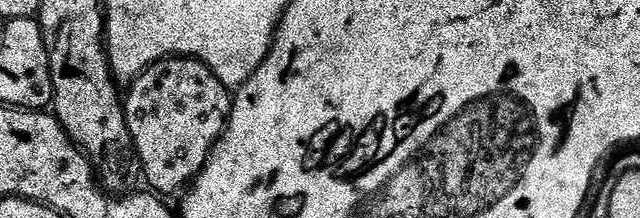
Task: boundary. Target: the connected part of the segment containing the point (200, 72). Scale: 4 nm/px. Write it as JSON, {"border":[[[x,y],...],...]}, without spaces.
{"border":[[[165,57],[152,63],[137,79],[133,79],[123,96],[124,116],[140,158],[143,178],[147,186],[161,196],[183,192],[206,165],[212,147],[224,134],[228,114],[232,112],[233,92],[202,61],[187,57]]]}

